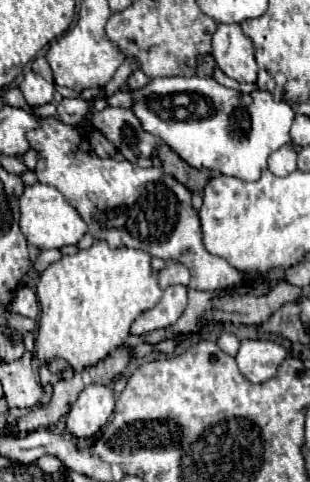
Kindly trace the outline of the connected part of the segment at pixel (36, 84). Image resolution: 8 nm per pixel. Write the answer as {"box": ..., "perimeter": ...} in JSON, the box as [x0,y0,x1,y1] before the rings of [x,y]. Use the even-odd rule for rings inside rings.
{"box":[20,71,54,105],"perimeter":[[[28,71],[24,75],[24,81],[20,83],[20,91],[22,91],[24,99],[28,101],[28,105],[46,105],[52,101],[54,87],[44,77],[40,77],[38,73]]]}

